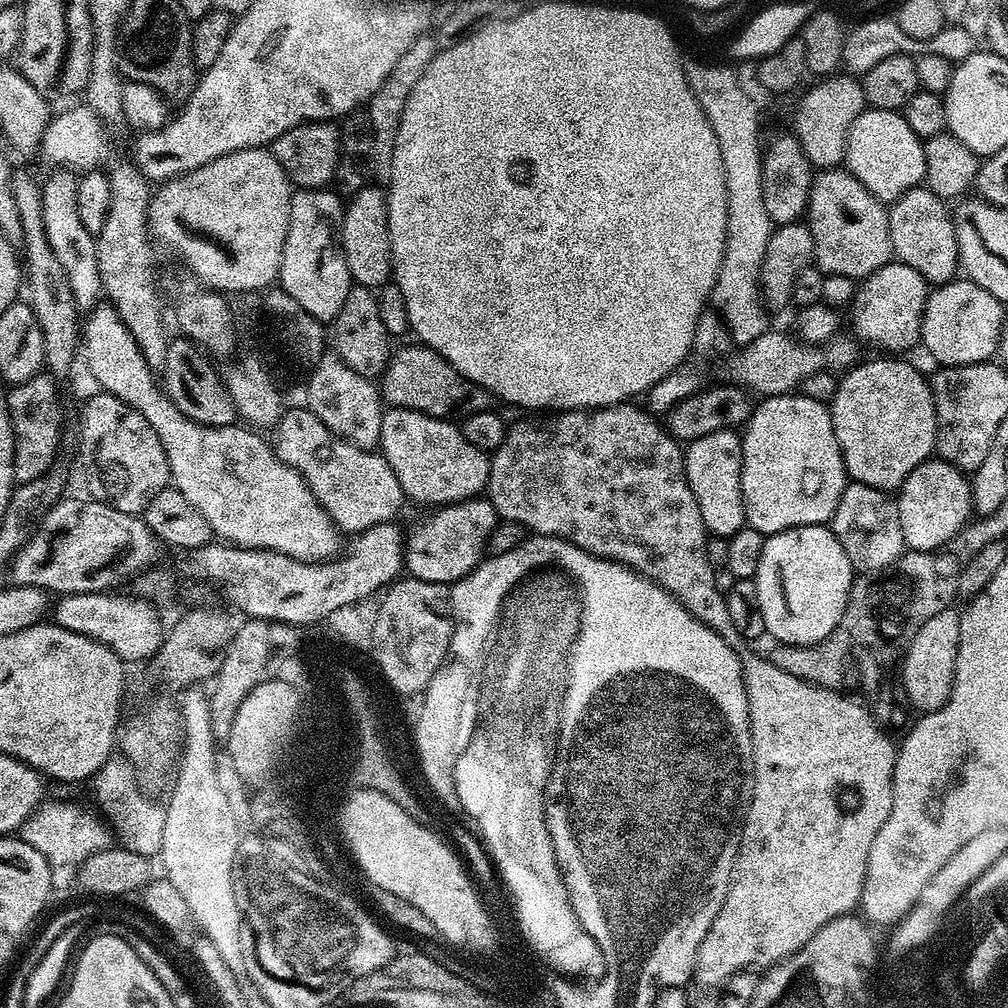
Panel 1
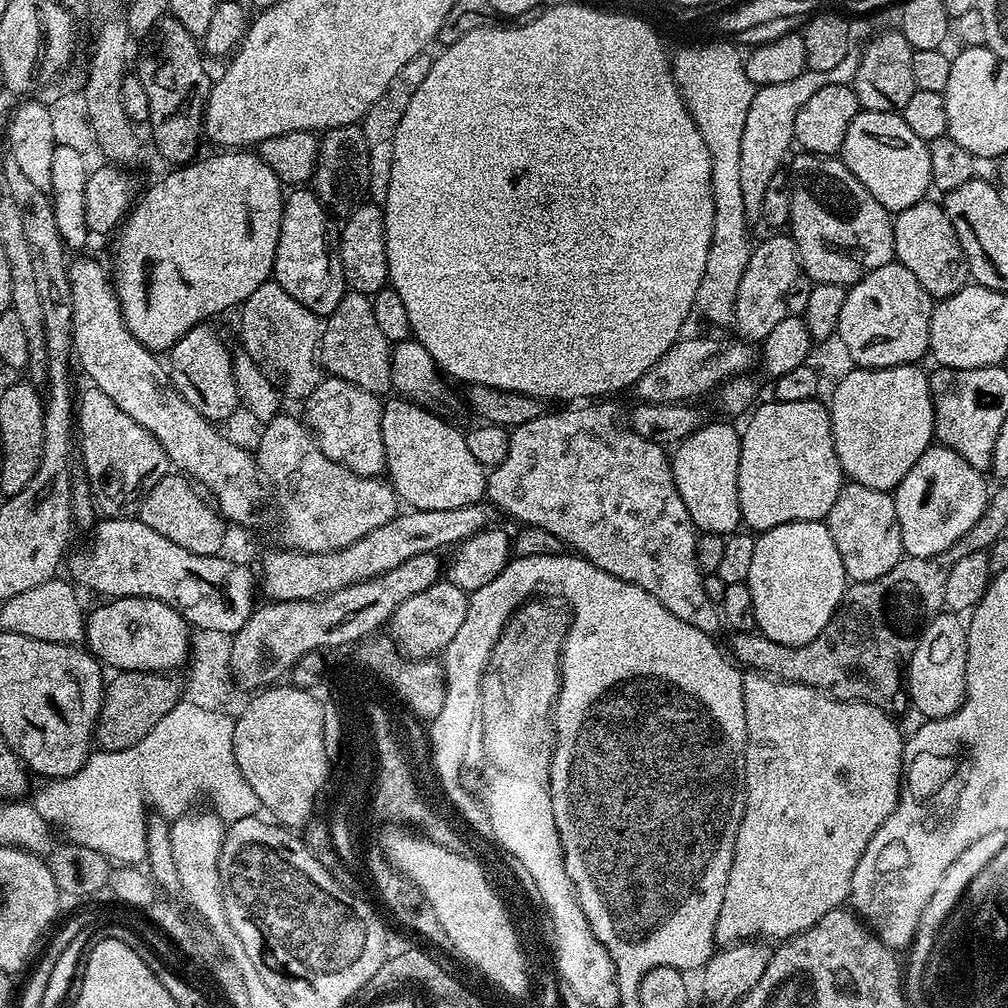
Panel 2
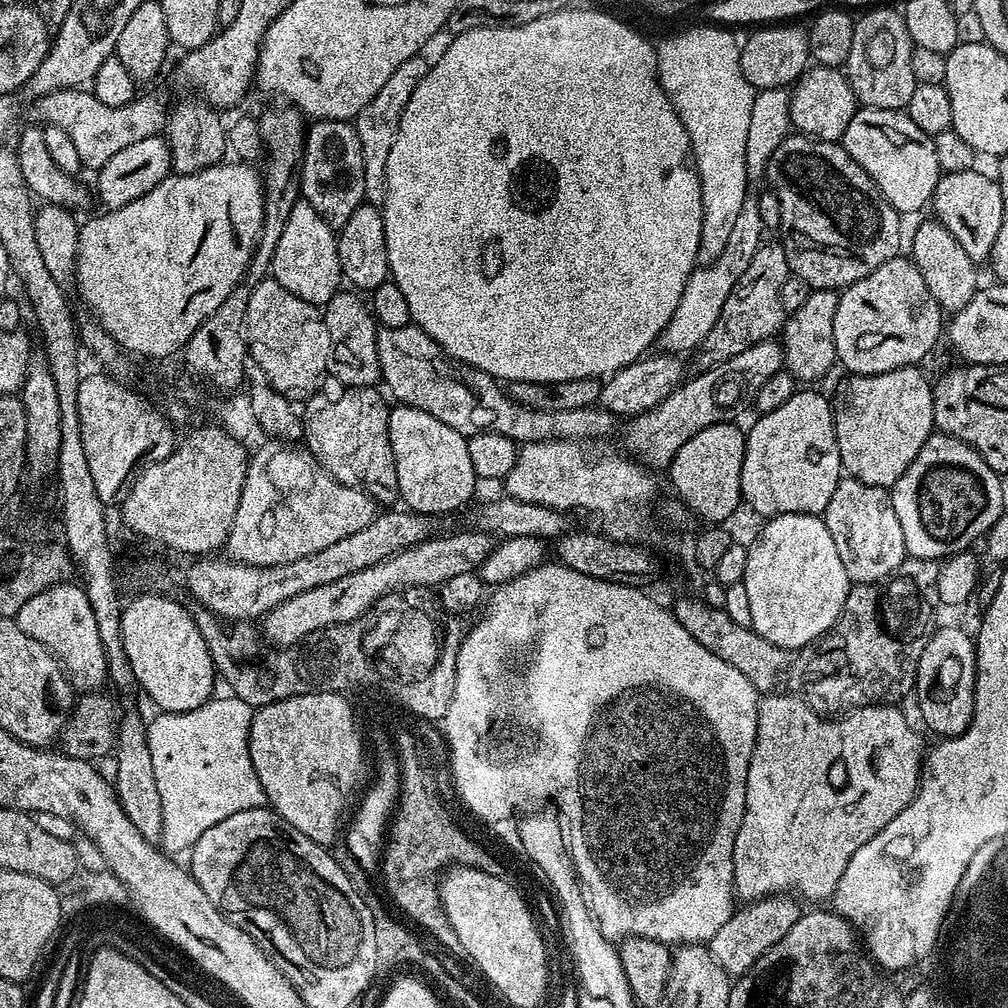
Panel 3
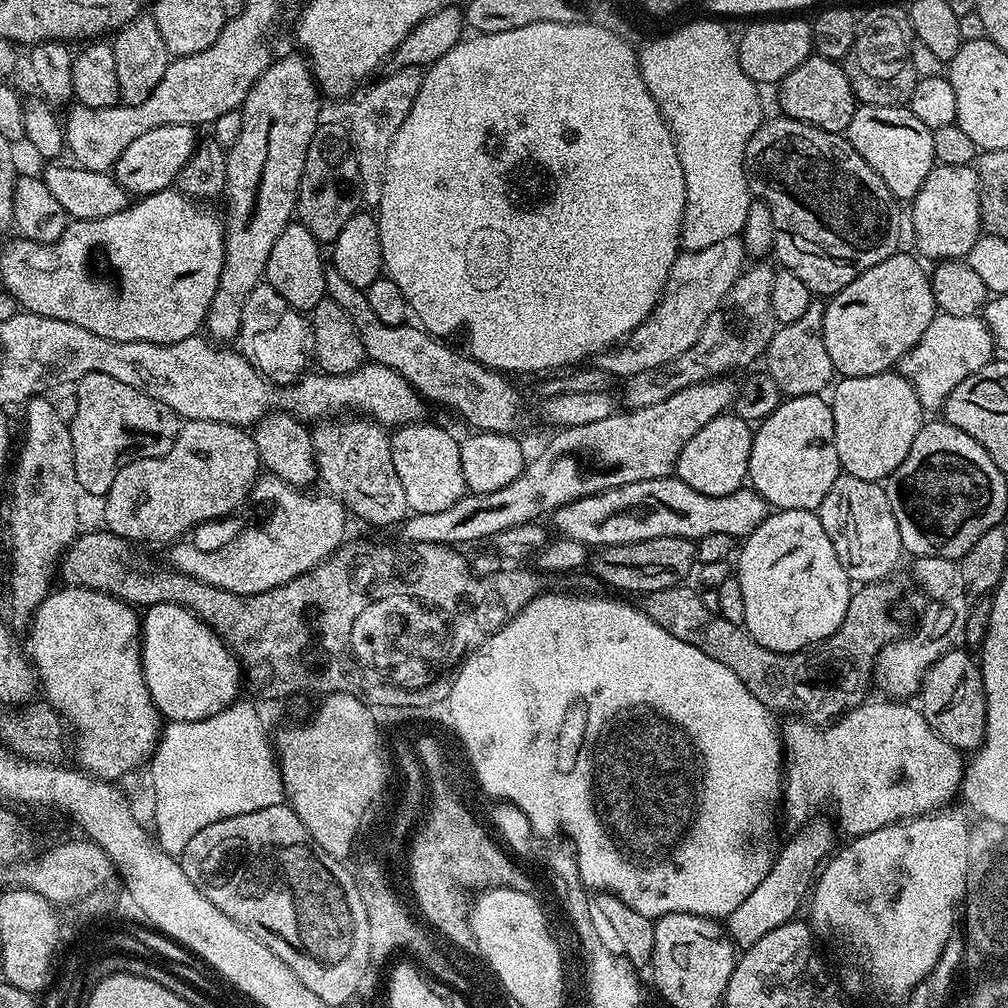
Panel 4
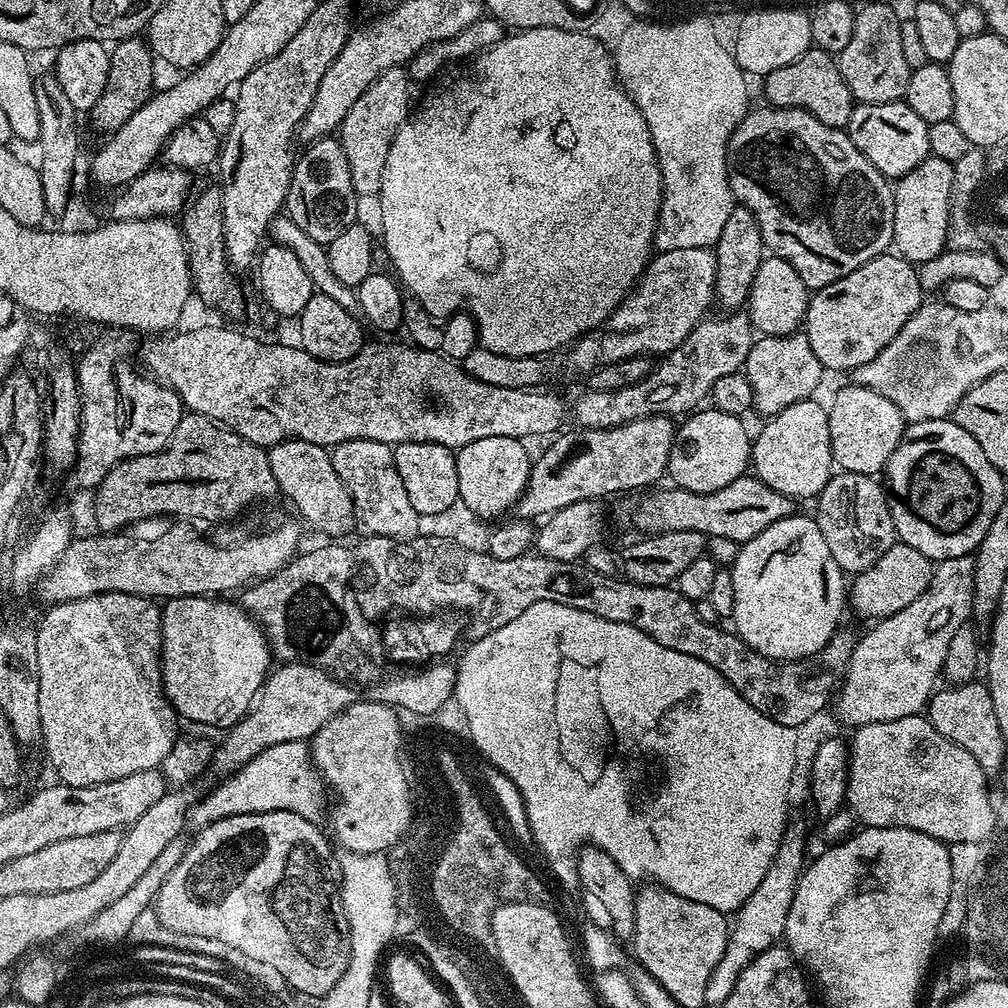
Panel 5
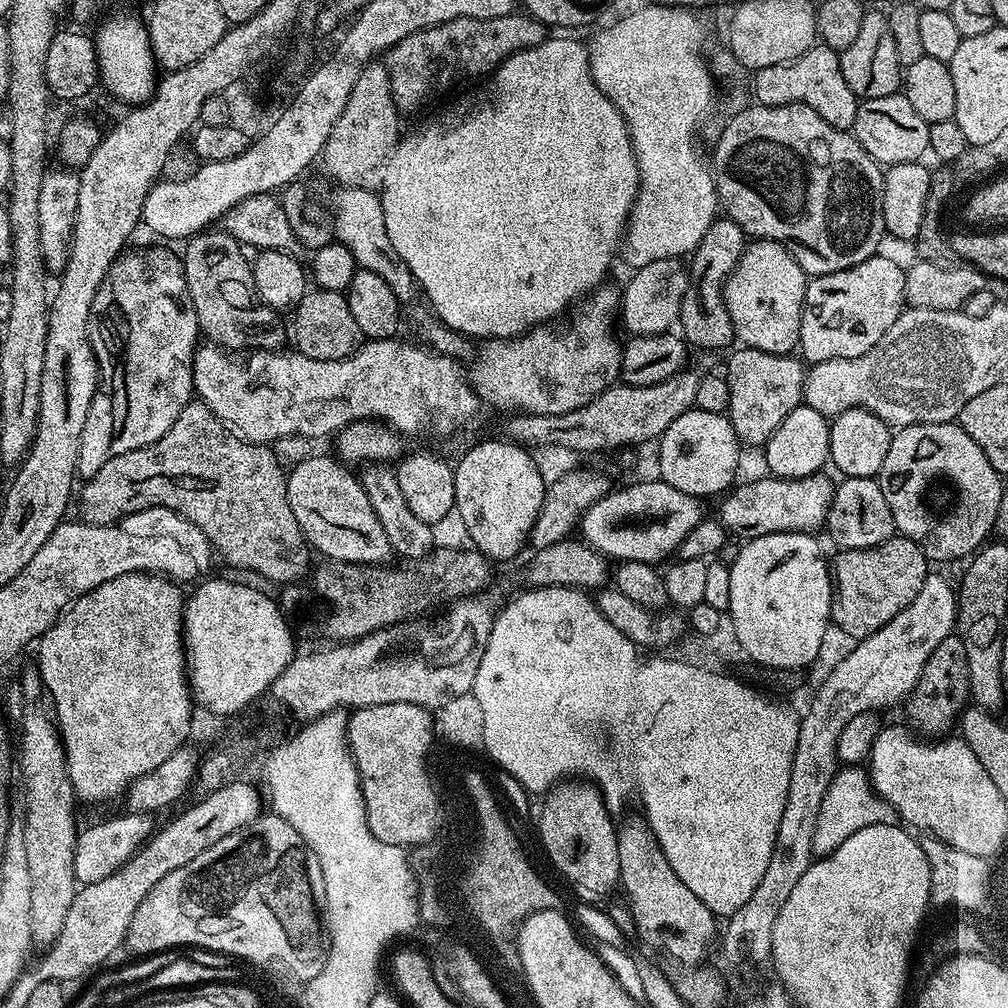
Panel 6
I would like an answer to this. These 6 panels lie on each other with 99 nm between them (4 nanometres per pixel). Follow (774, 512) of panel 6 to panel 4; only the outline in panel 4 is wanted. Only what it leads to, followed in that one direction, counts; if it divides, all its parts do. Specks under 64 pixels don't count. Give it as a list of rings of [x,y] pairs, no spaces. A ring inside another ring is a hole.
[[[673,474],[583,496],[556,509],[550,520],[565,540],[603,546],[646,542],[650,538],[686,538],[693,542],[700,542],[703,536],[747,538],[769,515],[770,505],[751,487],[725,496],[707,496],[690,490],[686,482]]]

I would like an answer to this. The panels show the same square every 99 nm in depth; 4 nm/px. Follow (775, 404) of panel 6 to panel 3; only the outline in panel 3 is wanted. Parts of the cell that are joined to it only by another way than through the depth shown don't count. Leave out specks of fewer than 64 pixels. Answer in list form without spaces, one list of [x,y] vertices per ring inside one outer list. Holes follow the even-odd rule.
[[[818,288],[809,291],[806,302],[798,311],[785,319],[782,329],[782,364],[797,382],[804,380],[820,380],[832,367],[837,367],[836,347],[834,346],[834,314],[838,314],[839,295],[831,288]]]

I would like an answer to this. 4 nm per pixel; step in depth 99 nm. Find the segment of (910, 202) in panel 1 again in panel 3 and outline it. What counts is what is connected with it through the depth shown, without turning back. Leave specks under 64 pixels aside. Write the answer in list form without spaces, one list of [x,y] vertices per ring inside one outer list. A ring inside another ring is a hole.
[[[929,218],[917,226],[916,233],[912,236],[910,259],[922,274],[930,294],[934,294],[934,302],[938,302],[938,306],[945,313],[962,310],[962,306],[966,306],[966,302],[974,298],[981,283],[980,276],[976,273],[977,261],[972,260],[966,250],[962,250],[958,238],[954,238],[954,234],[950,234],[950,230],[946,230],[946,226],[939,220]]]

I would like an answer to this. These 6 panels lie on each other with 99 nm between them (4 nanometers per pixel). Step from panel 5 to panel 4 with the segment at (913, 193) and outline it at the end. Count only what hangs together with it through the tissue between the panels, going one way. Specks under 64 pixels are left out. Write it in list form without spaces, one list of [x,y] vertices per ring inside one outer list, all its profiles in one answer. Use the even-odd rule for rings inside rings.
[[[966,164],[933,166],[930,174],[926,174],[926,182],[922,182],[922,190],[918,190],[910,202],[912,232],[916,235],[915,251],[921,257],[929,256],[932,262],[967,257],[974,242],[982,235],[980,196],[980,180],[975,167]]]

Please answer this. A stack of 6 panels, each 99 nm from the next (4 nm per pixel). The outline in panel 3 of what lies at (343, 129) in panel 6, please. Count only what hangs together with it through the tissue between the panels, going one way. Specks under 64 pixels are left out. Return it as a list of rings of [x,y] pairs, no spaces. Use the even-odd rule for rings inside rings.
[[[421,54],[406,58],[394,74],[382,85],[382,90],[362,106],[356,116],[354,127],[358,134],[358,142],[362,142],[362,166],[364,167],[364,198],[367,203],[383,205],[386,198],[386,158],[390,158],[390,146],[394,146],[394,138],[398,134],[398,126],[402,122],[402,114],[406,110],[406,102],[410,102],[410,94],[418,90],[418,82],[426,78],[430,67],[427,55]]]

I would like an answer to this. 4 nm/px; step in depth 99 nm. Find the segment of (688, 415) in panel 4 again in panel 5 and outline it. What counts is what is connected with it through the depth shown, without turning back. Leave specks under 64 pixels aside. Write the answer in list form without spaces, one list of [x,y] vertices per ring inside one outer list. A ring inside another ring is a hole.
[[[647,416],[613,428],[580,428],[575,430],[576,432],[565,431],[557,435],[551,441],[553,444],[540,457],[535,457],[524,493],[516,501],[515,515],[519,519],[532,522],[536,520],[535,516],[550,517],[574,502],[600,500],[607,492],[633,491],[632,493],[635,493],[637,490],[651,489],[653,485],[660,482],[655,480],[665,479],[670,448],[676,437],[676,430],[677,425],[671,416]]]

